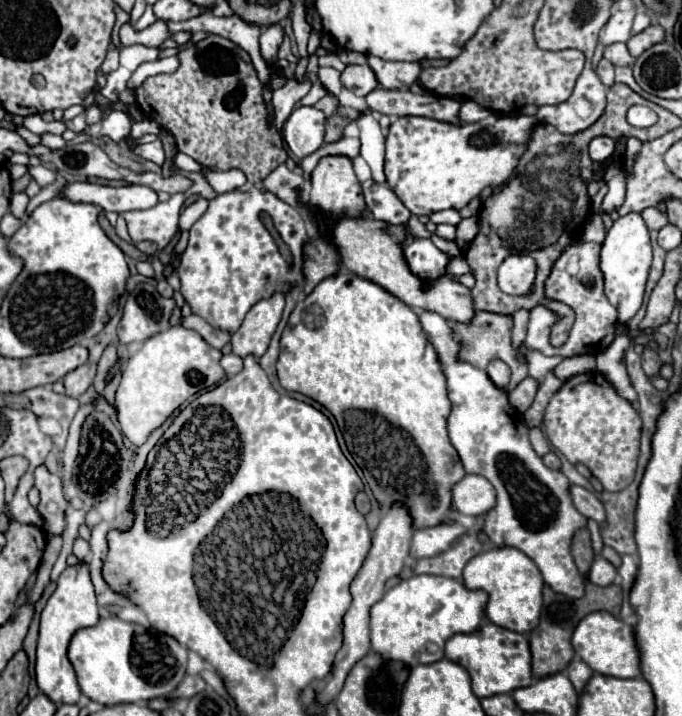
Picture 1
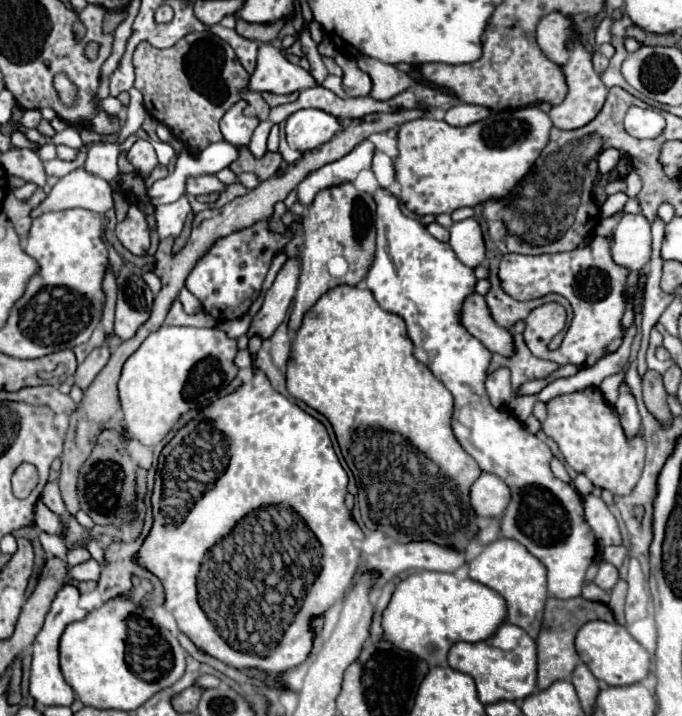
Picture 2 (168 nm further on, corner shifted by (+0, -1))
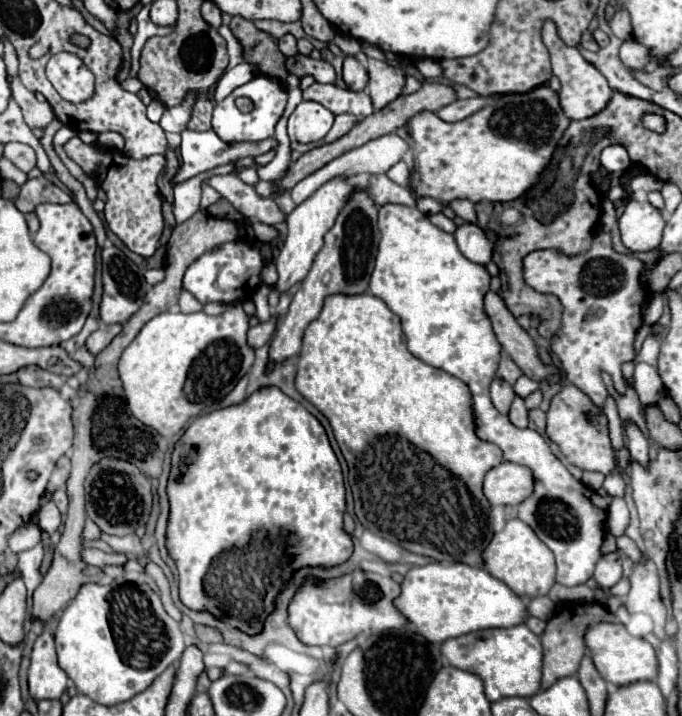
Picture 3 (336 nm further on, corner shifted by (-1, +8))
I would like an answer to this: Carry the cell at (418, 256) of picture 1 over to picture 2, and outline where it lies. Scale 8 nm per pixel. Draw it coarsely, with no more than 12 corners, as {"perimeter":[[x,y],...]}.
{"perimeter":[[375,191],[365,279],[453,393],[453,433],[511,487],[501,535],[579,597],[597,539],[551,449],[489,403],[461,323],[473,269]]}

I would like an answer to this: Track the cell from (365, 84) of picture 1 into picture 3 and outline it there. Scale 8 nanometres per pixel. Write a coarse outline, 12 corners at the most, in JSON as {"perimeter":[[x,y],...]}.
{"perimeter":[[352,56],[344,60],[344,82],[364,90],[366,68]]}

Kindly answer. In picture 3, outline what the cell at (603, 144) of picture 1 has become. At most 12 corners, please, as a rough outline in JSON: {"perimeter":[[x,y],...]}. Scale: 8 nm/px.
{"perimeter":[[624,146],[602,150],[600,164],[608,172],[622,172],[630,166]]}

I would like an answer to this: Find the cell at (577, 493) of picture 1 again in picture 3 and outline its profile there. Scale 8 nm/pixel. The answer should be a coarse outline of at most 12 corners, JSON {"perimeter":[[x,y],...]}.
{"perimeter":[[626,534],[616,536],[618,550],[632,562],[642,560],[642,552]]}

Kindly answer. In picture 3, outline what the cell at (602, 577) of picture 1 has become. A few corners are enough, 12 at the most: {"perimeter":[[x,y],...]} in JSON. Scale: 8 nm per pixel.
{"perimeter":[[614,552],[602,556],[594,578],[602,588],[622,578],[622,564]]}

